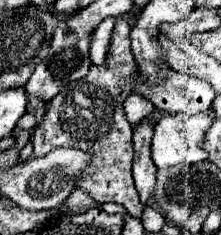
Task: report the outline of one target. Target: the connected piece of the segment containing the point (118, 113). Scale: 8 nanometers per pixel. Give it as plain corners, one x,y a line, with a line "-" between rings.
118,16
108,62
104,66
90,66
90,72
78,86
68,86
64,94
56,96
46,110
44,122
34,130
34,154
44,156
56,146
72,146
86,152
92,152
94,162
90,162
88,170
84,170
84,178
78,182
82,190
88,190
92,198
100,204
118,202
122,204
130,216
140,218
140,198
132,180
132,126
124,116
124,100
132,94
136,84
136,62
130,48
130,24
124,16

